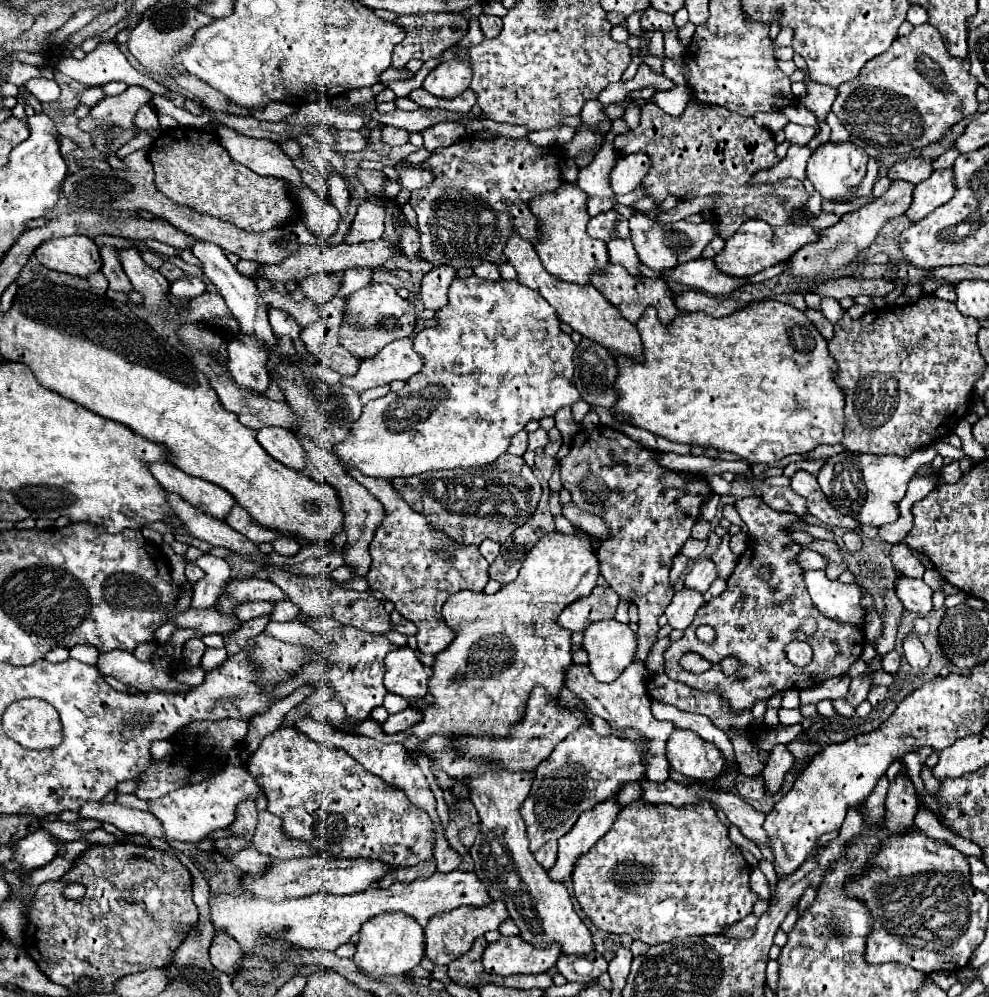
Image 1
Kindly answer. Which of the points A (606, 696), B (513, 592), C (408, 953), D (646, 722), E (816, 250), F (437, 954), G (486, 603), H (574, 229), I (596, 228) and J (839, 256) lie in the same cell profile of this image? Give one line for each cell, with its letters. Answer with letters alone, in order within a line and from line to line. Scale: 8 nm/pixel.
A D
B G
C
E J
F
H
I

